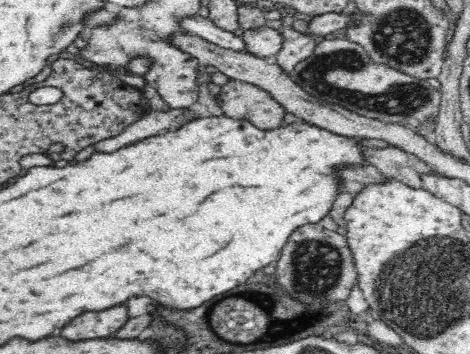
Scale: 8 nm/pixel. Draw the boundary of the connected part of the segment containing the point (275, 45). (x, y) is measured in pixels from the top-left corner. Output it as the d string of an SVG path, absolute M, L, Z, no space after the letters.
M264 25L257 29L243 30L242 41L248 53L261 59L273 60L281 49L284 39L280 31Z

